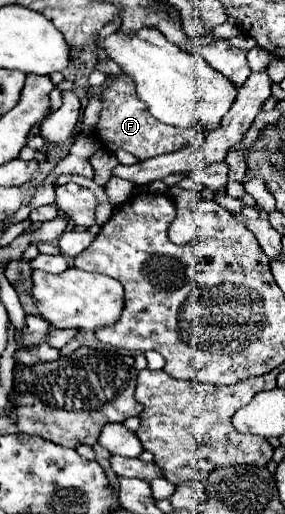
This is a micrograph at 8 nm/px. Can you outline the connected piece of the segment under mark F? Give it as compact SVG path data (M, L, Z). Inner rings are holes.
M115 75L115 79L107 85L107 89L103 89L101 103L103 103L103 109L99 113L99 123L95 125L95 137L99 137L99 141L109 151L123 149L127 153L133 153L137 159L145 161L155 155L165 155L165 153L173 153L181 149L183 145L181 129L165 125L157 121L155 117L151 117L145 105L137 99L135 85L133 81L129 81L129 77Z

